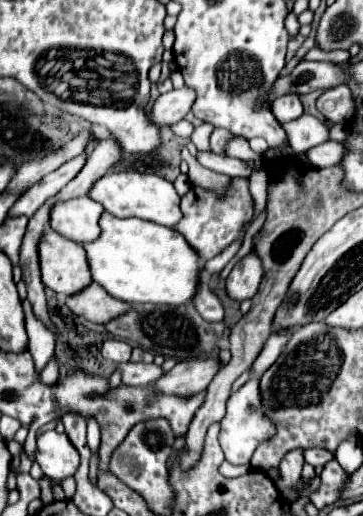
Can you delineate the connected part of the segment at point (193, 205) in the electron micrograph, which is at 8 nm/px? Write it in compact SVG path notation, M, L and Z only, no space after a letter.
M233 178L229 191L223 198L195 186L191 186L181 198L183 217L173 229L185 237L185 241L197 251L202 260L211 259L219 255L223 249L227 249L235 239L239 239L243 225L253 219L253 199L248 186L248 179Z

